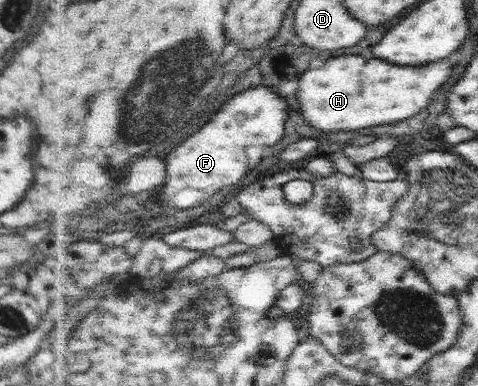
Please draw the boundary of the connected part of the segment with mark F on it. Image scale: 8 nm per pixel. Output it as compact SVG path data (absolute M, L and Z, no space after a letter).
M260 86L256 90L248 90L248 92L236 94L216 114L216 120L212 118L200 130L200 136L194 134L192 138L188 138L184 142L182 148L176 148L170 154L170 160L168 160L168 166L170 166L170 172L168 174L170 174L170 178L168 178L168 184L166 184L166 194L164 194L166 202L164 204L180 208L194 208L194 206L200 206L206 200L210 200L214 194L218 194L228 184L236 184L236 172L240 172L242 176L246 172L246 156L248 156L248 168L250 170L252 168L258 168L258 164L262 164L262 150L272 148L272 146L278 146L278 142L284 140L288 118L290 118L290 104L274 88Z

